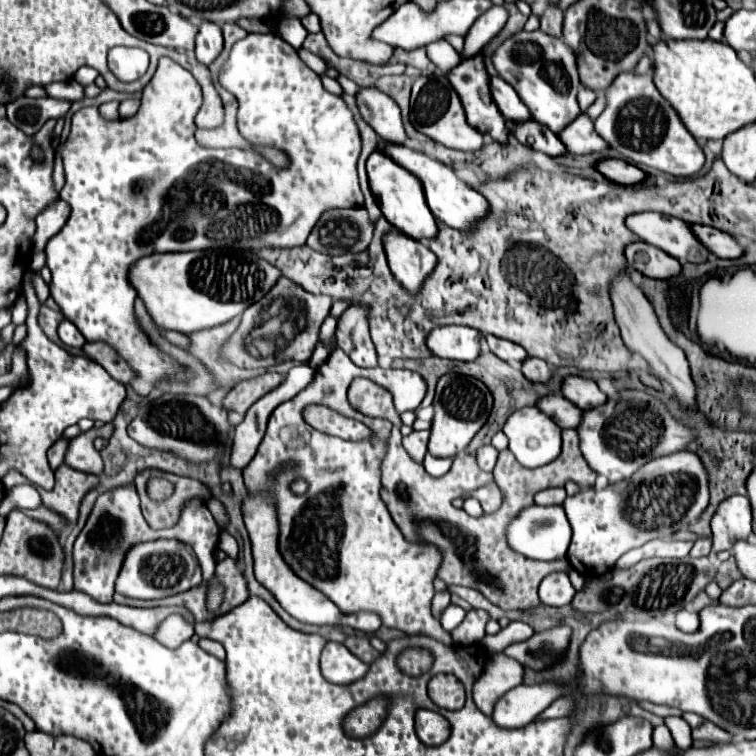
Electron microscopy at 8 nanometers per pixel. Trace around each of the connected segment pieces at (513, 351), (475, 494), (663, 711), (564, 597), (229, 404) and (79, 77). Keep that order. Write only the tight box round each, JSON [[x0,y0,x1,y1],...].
[[487,336,527,366],[465,484,501,514],[639,702,681,716],[539,572,577,606],[223,372,285,414],[75,68,99,86]]

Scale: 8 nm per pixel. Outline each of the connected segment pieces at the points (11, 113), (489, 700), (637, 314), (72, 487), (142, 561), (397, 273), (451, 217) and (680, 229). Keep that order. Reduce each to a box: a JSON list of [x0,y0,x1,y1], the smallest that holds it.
[[7,98,71,136],[473,652,523,716],[609,272,695,406],[37,464,97,524],[115,540,201,600],[383,230,437,294],[377,142,489,230],[625,212,709,264]]

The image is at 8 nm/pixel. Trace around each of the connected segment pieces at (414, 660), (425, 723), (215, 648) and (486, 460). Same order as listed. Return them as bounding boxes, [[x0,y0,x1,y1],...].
[[397,648,433,676],[415,710,450,746],[199,638,225,660],[477,446,497,472]]

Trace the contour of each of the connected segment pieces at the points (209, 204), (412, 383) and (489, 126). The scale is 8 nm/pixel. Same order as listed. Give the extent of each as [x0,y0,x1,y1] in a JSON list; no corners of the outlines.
[[45,32,363,398],[243,348,453,644],[447,56,509,142]]

